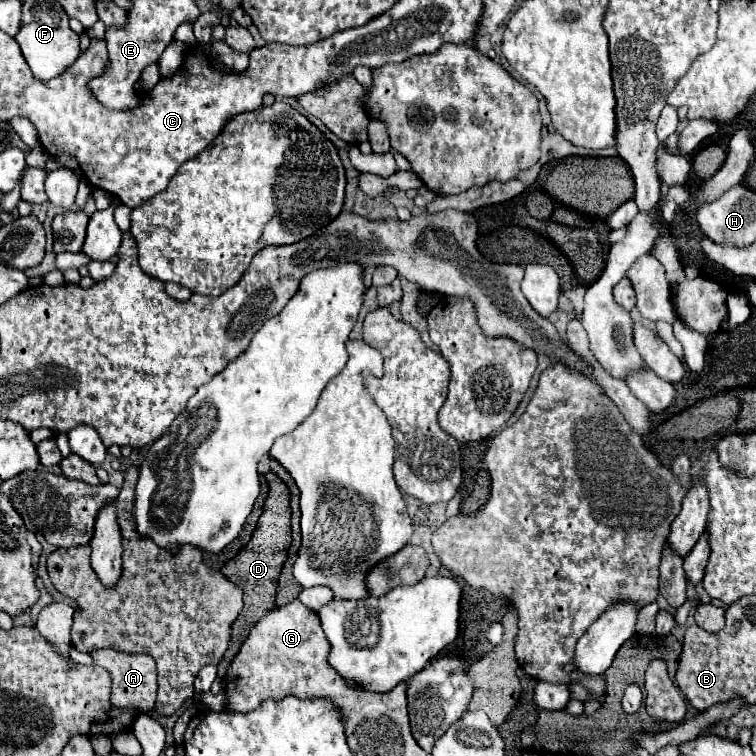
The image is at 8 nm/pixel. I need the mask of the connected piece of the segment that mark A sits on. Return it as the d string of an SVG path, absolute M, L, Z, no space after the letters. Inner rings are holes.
M99 649L91 653L93 663L105 667L111 673L113 679L113 693L111 703L117 707L135 707L139 711L151 711L155 705L157 695L157 669L155 659L149 655L137 655L137 653L121 653L115 649Z

